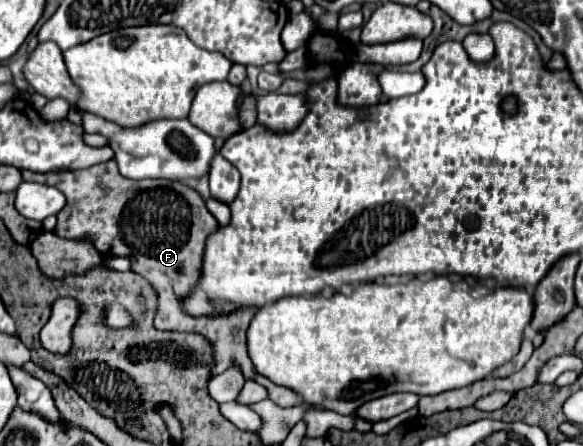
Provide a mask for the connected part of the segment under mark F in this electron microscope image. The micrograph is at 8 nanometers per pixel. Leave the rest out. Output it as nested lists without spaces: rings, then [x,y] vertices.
[[[109,159],[105,163],[81,169],[81,171],[55,171],[55,173],[33,173],[23,171],[25,181],[41,181],[41,183],[53,183],[65,197],[67,205],[57,215],[57,227],[55,233],[61,239],[79,239],[89,237],[93,245],[103,251],[103,255],[119,255],[127,257],[133,263],[133,271],[139,275],[145,275],[153,287],[159,291],[159,309],[155,315],[155,327],[165,331],[197,331],[205,335],[213,343],[217,367],[213,369],[213,375],[225,371],[229,365],[239,365],[243,369],[245,379],[253,379],[253,363],[247,351],[247,327],[253,319],[253,315],[259,311],[259,307],[239,307],[231,311],[229,315],[211,315],[211,317],[193,317],[183,309],[183,299],[193,291],[193,287],[201,279],[201,261],[205,251],[205,241],[209,235],[213,235],[219,229],[219,223],[215,217],[207,211],[205,201],[199,197],[199,193],[185,183],[173,183],[167,179],[143,179],[133,181],[119,173],[115,159]]]

